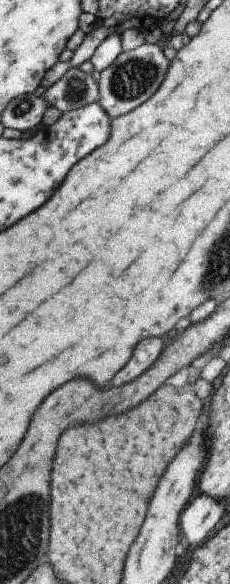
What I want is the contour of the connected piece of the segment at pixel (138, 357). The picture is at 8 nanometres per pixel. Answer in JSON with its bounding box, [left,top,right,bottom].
[111,338,163,386]

